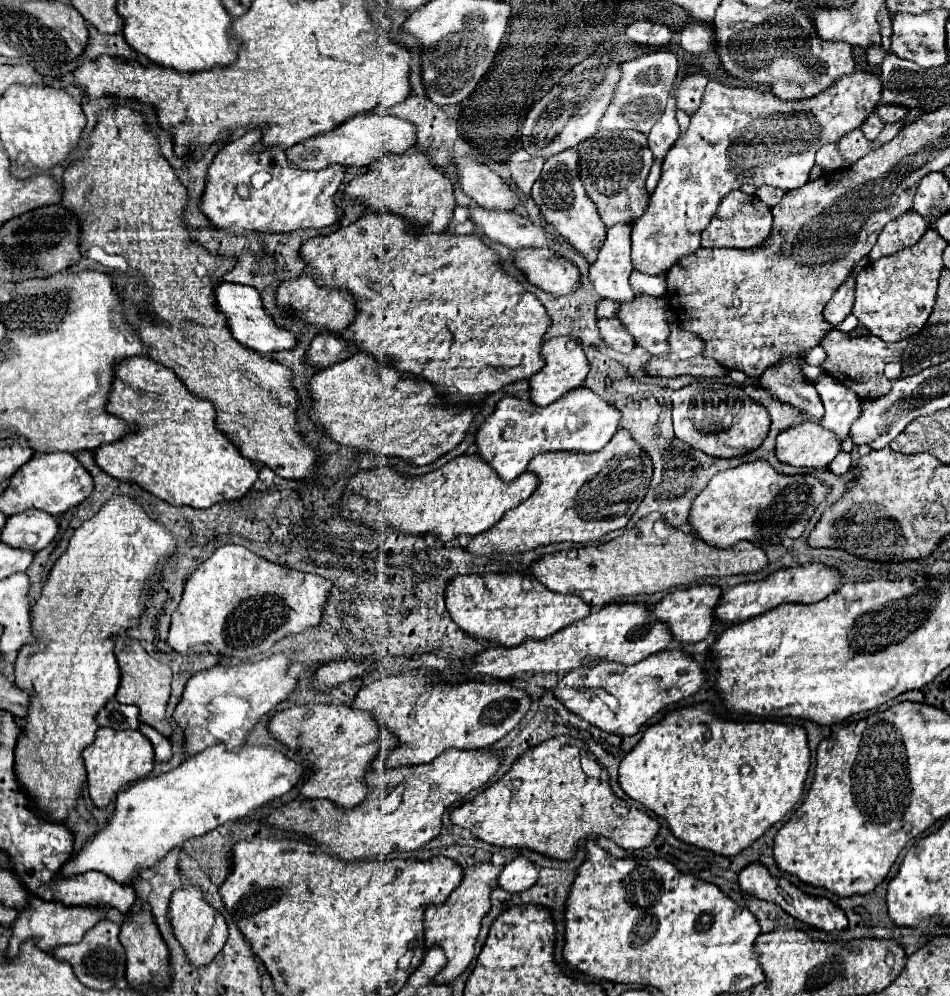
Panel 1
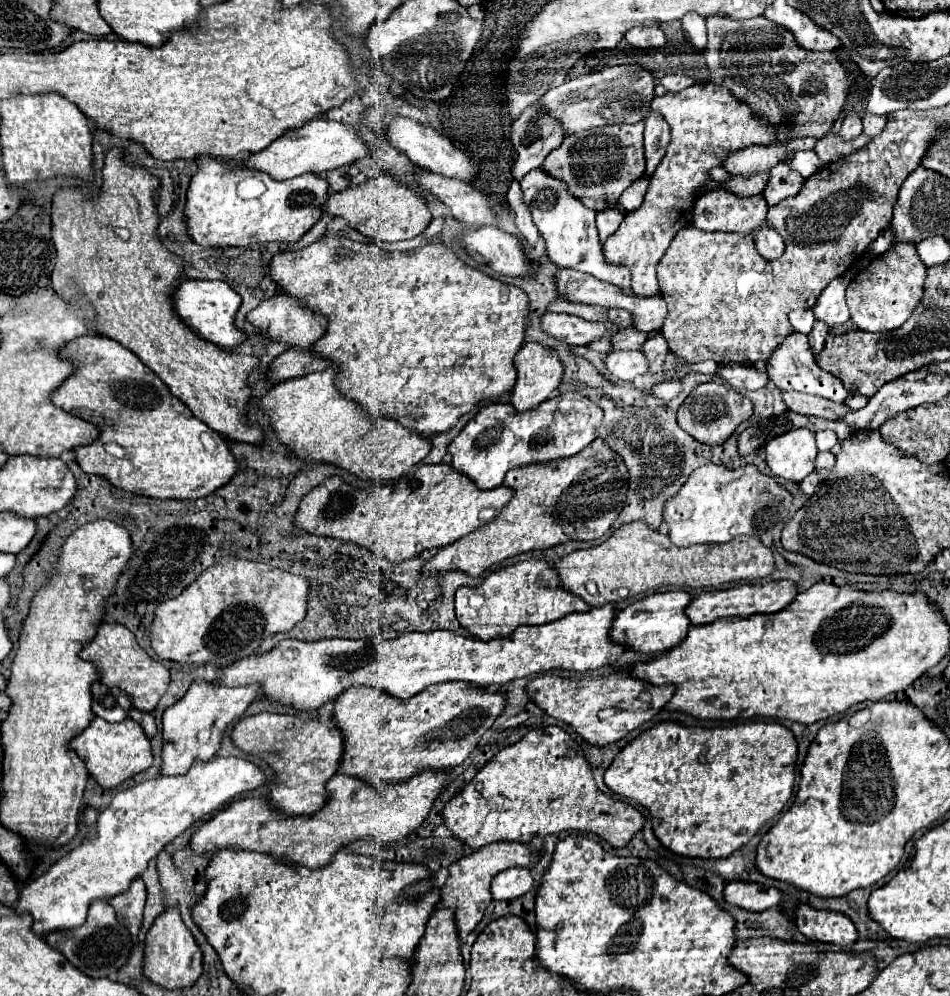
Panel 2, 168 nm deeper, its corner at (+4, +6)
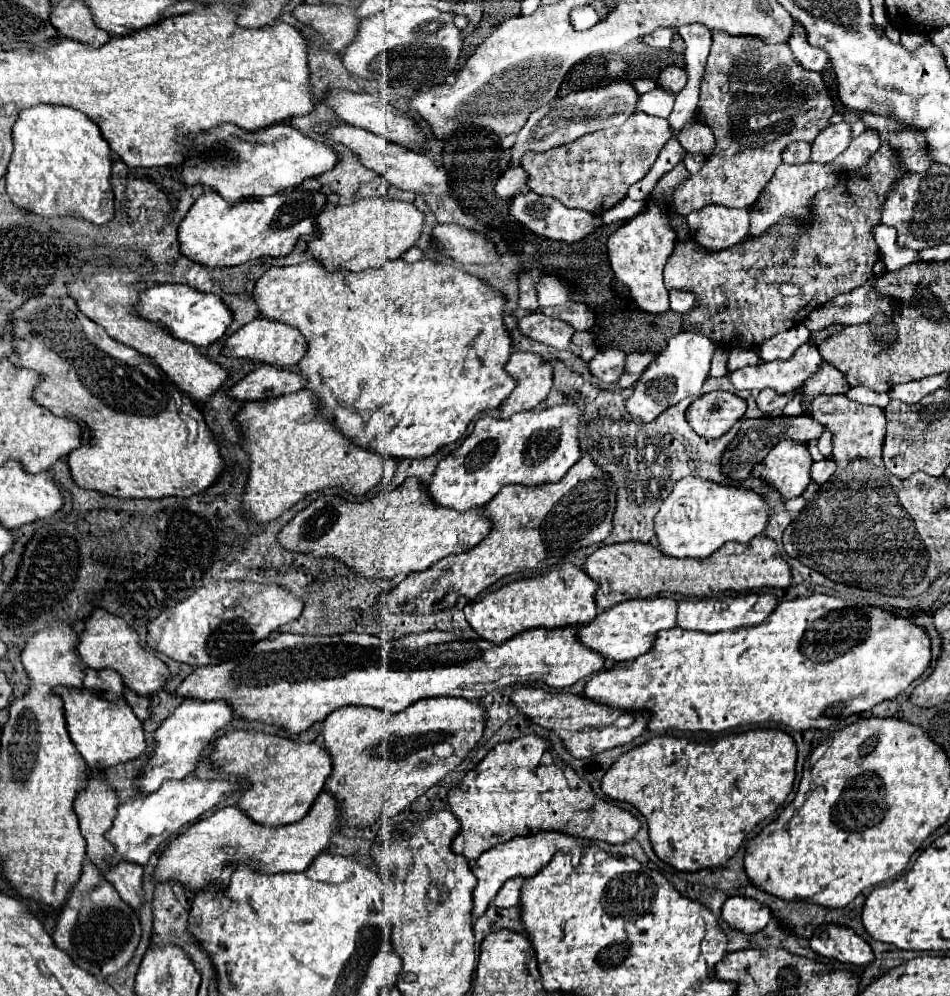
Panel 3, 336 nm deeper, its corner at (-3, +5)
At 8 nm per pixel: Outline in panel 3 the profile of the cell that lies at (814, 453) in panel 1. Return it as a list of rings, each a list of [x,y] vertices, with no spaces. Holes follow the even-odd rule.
[[[780,441],[766,457],[760,479],[774,487],[784,501],[800,497],[808,487],[812,457],[808,447],[794,441]]]

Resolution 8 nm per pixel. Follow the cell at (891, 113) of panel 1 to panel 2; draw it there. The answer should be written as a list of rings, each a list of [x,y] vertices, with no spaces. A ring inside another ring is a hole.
[[[869,112],[863,114],[863,132],[869,138],[875,138],[883,130],[885,124],[887,124],[887,116],[875,116],[875,114],[869,114]]]

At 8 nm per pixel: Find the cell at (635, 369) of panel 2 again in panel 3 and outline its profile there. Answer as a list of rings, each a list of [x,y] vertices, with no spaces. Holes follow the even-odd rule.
[[[602,349],[588,363],[590,375],[604,383],[616,383],[622,369],[624,369],[624,353],[618,349]]]

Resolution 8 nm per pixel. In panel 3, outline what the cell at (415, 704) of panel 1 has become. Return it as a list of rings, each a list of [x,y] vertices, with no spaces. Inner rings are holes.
[[[438,697],[438,699],[424,699],[422,703],[414,703],[414,705],[410,705],[406,711],[400,711],[400,713],[386,713],[386,711],[378,711],[378,709],[372,709],[372,707],[340,707],[340,709],[336,709],[336,711],[332,711],[326,719],[324,719],[324,723],[322,723],[322,731],[320,731],[320,737],[318,739],[322,739],[322,747],[330,753],[330,759],[332,759],[332,773],[330,773],[330,777],[326,779],[326,783],[324,783],[324,789],[336,799],[336,803],[338,803],[338,813],[340,813],[340,825],[342,827],[356,827],[356,829],[362,829],[362,827],[370,827],[372,823],[376,823],[378,819],[380,819],[380,815],[382,815],[382,809],[388,805],[388,807],[392,807],[392,811],[394,813],[400,813],[404,807],[408,807],[414,799],[418,799],[422,793],[426,793],[434,783],[438,783],[440,779],[444,779],[446,775],[448,775],[448,771],[454,771],[458,765],[460,765],[460,761],[472,751],[472,747],[480,741],[480,737],[482,737],[482,731],[484,731],[484,723],[486,723],[486,719],[484,719],[484,709],[482,709],[482,705],[478,703],[478,701],[474,701],[474,703],[466,703],[466,699],[442,699],[442,697]]]

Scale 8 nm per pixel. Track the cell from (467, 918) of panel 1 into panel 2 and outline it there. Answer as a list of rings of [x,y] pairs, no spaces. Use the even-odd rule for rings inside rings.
[[[519,842],[487,844],[487,846],[479,848],[477,852],[463,856],[461,860],[455,860],[449,866],[449,878],[447,878],[445,886],[441,888],[441,902],[443,902],[443,908],[455,910],[455,924],[457,924],[457,934],[459,934],[461,944],[475,930],[475,926],[481,922],[485,908],[493,900],[491,898],[493,876],[499,874],[501,870],[511,868],[511,866],[529,866],[531,862],[535,862],[533,850],[535,850],[533,844],[519,844]]]

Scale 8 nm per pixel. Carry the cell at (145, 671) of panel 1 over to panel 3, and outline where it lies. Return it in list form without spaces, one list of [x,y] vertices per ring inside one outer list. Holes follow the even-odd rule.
[[[94,609],[90,613],[90,617],[84,623],[84,631],[80,633],[76,649],[78,649],[86,667],[92,667],[92,669],[108,667],[108,669],[118,671],[124,677],[126,685],[134,693],[144,695],[144,697],[156,693],[170,677],[170,671],[164,665],[164,661],[160,661],[156,655],[146,653],[138,645],[138,633],[122,617],[116,617],[116,615],[108,613],[106,609]]]

